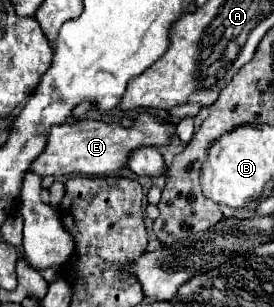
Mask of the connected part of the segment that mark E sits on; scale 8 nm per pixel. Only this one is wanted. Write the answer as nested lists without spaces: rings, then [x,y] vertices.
[[[138,114],[130,128],[120,124],[108,124],[100,120],[80,120],[80,122],[66,122],[62,126],[52,126],[50,138],[46,142],[44,152],[32,162],[34,172],[40,176],[60,176],[60,174],[86,174],[86,176],[100,176],[100,174],[116,174],[128,162],[128,156],[138,150],[140,146],[170,146],[172,138],[176,136],[176,126],[168,120],[162,120],[154,114]]]

